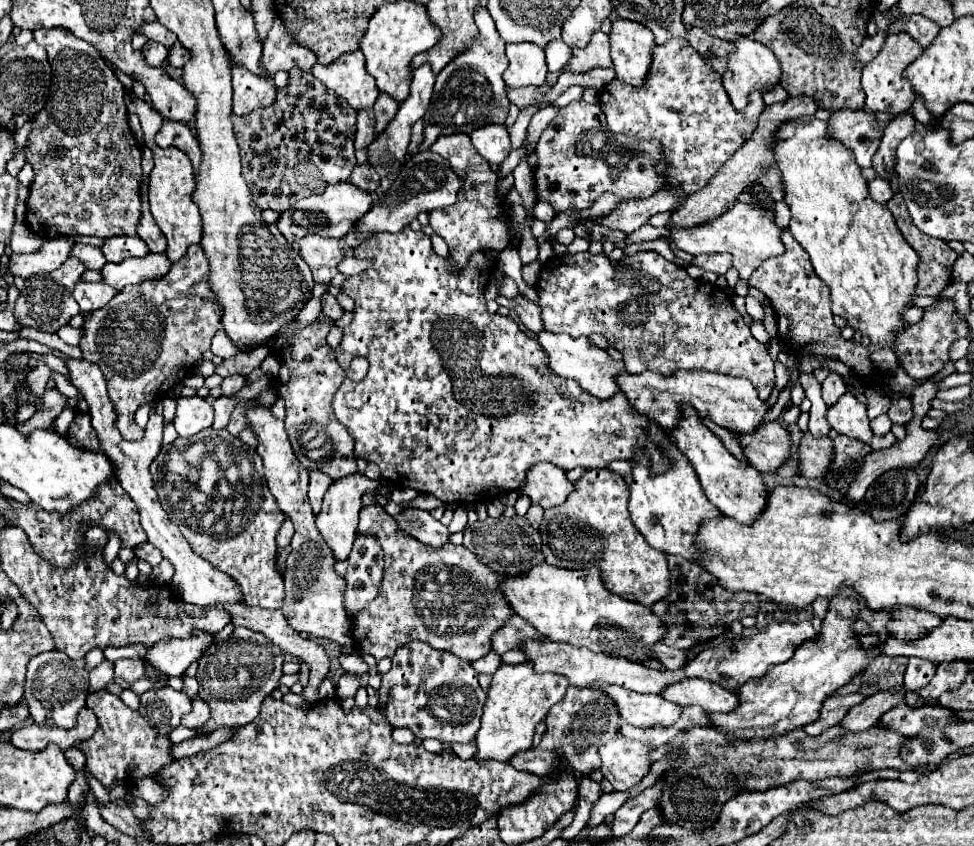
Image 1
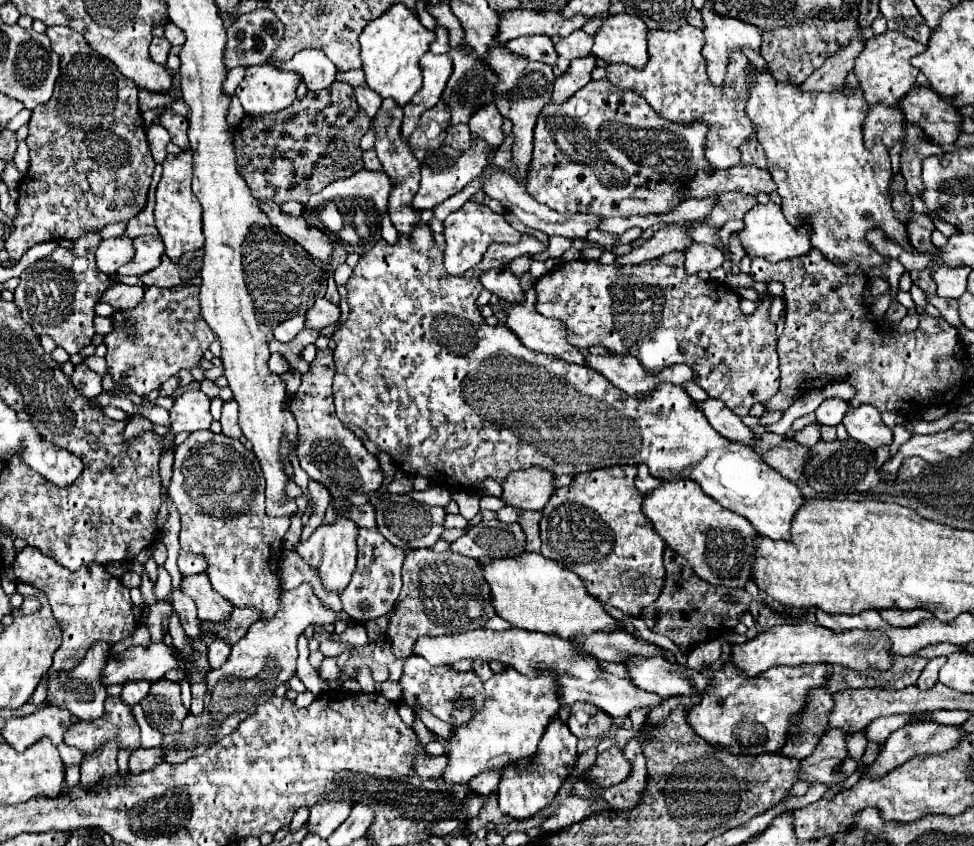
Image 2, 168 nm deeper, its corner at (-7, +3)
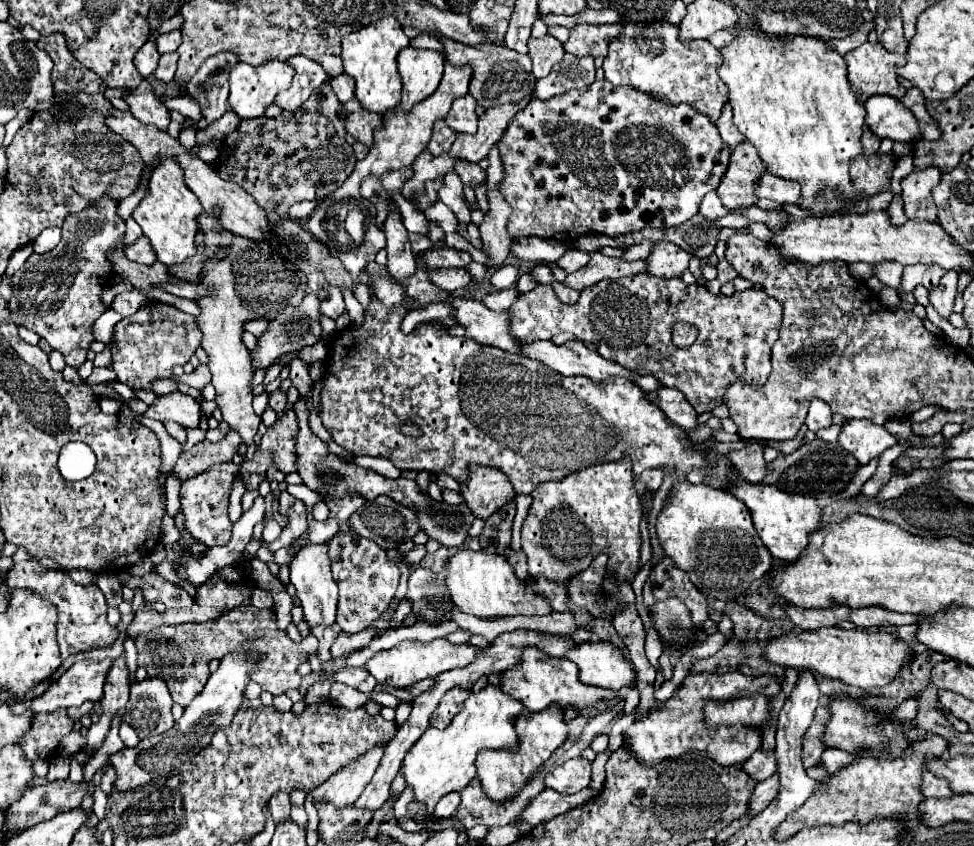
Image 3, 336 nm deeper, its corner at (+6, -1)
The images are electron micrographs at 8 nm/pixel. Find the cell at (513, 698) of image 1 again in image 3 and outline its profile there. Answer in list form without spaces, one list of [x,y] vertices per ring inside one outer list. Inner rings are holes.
[[[487,684],[479,692],[471,692],[465,700],[465,708],[453,718],[445,730],[433,726],[423,732],[415,742],[415,748],[407,752],[403,760],[403,774],[409,786],[415,790],[415,800],[427,804],[427,812],[433,812],[439,798],[449,792],[463,790],[475,778],[475,756],[479,750],[519,750],[519,738],[515,732],[517,716],[523,712],[523,704],[499,686]]]

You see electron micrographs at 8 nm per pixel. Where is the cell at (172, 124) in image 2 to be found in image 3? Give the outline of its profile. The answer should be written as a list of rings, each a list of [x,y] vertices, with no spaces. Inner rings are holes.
[[[143,82],[139,88],[133,90],[133,96],[127,98],[127,104],[131,108],[131,114],[139,122],[153,124],[159,130],[167,130],[169,110],[159,102],[159,98],[153,94],[153,88],[147,82]]]

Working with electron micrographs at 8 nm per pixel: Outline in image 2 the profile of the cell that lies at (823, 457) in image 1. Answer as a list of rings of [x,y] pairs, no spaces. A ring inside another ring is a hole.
[[[782,440],[780,446],[762,454],[764,462],[780,472],[788,480],[802,478],[804,460],[808,458],[808,448],[800,446],[796,440]]]

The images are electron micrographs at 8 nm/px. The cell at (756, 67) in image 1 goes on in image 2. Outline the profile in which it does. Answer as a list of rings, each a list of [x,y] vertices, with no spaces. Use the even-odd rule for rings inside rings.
[[[706,2],[700,10],[704,20],[704,48],[702,54],[708,62],[708,78],[712,84],[722,86],[728,66],[728,50],[730,48],[742,48],[742,44],[748,44],[754,50],[760,50],[760,30],[748,22],[742,22],[738,18],[720,16],[714,12],[712,2]]]

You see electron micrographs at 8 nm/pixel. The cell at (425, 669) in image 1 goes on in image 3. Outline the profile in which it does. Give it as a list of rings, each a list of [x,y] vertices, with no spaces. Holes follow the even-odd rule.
[[[451,688],[443,694],[437,710],[431,714],[431,726],[443,730],[455,716],[455,712],[463,710],[463,702],[469,697],[470,691],[465,688]]]

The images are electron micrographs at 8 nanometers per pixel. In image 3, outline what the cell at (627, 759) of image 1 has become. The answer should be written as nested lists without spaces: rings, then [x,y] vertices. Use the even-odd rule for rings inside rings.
[[[581,756],[567,760],[563,766],[557,766],[553,772],[545,776],[547,788],[567,794],[575,794],[587,788],[589,782],[591,782],[591,762]]]

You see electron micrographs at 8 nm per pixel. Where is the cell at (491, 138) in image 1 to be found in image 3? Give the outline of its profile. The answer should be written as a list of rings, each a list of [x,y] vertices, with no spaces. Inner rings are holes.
[[[465,94],[455,100],[451,112],[447,114],[445,122],[449,128],[461,134],[475,134],[477,132],[477,114],[475,114],[475,98],[471,94]]]

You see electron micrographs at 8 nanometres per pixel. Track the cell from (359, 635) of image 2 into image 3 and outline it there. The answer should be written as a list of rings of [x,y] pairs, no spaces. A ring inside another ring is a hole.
[[[243,606],[233,608],[231,612],[223,612],[223,616],[215,620],[207,620],[201,624],[179,624],[179,626],[167,626],[159,630],[151,630],[147,636],[139,636],[135,640],[139,648],[139,666],[143,666],[149,676],[161,678],[167,682],[169,692],[173,696],[173,702],[181,706],[189,706],[189,702],[203,690],[209,668],[207,662],[211,658],[223,658],[231,648],[243,646],[247,648],[247,640],[257,640],[255,648],[265,656],[263,666],[259,666],[257,672],[257,684],[261,684],[267,692],[273,696],[285,694],[289,688],[299,688],[301,676],[297,674],[297,668],[309,660],[309,654],[317,654],[319,640],[309,634],[299,644],[293,642],[285,632],[281,632],[275,624],[275,612],[255,606]]]

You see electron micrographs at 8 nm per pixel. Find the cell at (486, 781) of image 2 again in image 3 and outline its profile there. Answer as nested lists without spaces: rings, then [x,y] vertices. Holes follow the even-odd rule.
[[[449,792],[447,796],[443,796],[443,800],[439,800],[433,814],[439,816],[439,818],[449,818],[457,810],[459,804],[461,804],[461,794],[459,792]]]

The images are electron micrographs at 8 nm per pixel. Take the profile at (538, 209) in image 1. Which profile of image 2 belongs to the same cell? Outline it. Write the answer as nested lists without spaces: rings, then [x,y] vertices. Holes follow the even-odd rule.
[[[520,256],[520,258],[516,258],[512,264],[510,264],[510,270],[512,270],[512,274],[516,274],[518,278],[530,268],[530,264],[532,264],[532,258],[530,256]]]

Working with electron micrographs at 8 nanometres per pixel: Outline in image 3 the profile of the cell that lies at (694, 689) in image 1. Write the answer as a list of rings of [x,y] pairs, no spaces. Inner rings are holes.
[[[583,642],[567,658],[579,666],[579,680],[621,692],[637,682],[637,672],[631,660],[611,642]]]

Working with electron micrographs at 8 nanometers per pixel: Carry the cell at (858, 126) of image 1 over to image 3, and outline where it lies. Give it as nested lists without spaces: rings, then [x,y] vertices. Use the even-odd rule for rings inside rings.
[[[865,126],[865,132],[863,132],[863,154],[865,156],[871,156],[879,150],[879,144],[881,144],[881,138],[875,136],[867,126]]]

